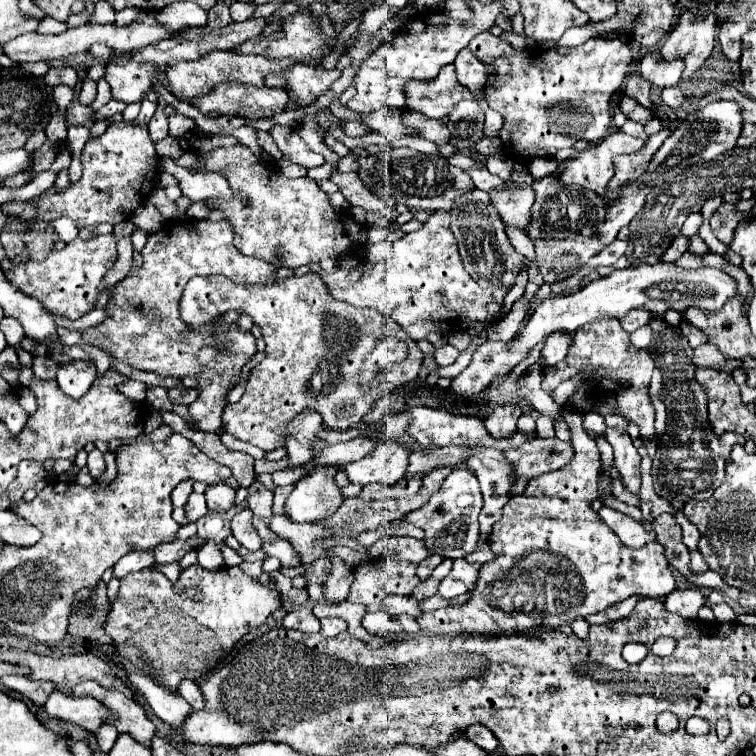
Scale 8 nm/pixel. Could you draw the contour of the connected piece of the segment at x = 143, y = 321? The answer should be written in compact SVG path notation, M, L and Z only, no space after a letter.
M168 220L156 234L150 234L142 254L142 268L130 272L118 282L110 294L110 316L84 332L88 344L104 344L114 358L124 364L154 372L158 376L184 378L194 376L198 380L200 396L188 406L188 424L194 424L202 432L218 432L222 428L222 410L226 406L226 394L232 382L238 378L240 368L256 354L256 342L250 332L242 332L236 324L230 326L224 338L228 352L220 354L216 348L214 332L220 320L214 320L200 332L188 330L178 314L178 302L186 282L192 276L222 274L236 284L272 284L274 266L260 258L244 256L232 244L232 226L226 220Z

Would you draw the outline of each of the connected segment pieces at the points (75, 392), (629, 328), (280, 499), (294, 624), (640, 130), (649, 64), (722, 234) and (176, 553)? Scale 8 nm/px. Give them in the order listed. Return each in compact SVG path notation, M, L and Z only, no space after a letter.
M76 360L60 366L56 378L60 390L76 400L88 392L94 380L96 380L96 366L94 362L84 362L84 360Z
M630 312L626 318L622 318L622 328L626 332L634 332L638 328L646 325L646 320L649 319L649 312Z
M276 486L276 490L274 490L274 506L272 506L274 514L284 514L284 502L286 502L290 492L292 492L292 486Z
M302 606L294 612L288 612L282 620L284 628L294 628L300 632L318 632L320 630L320 622L318 618L312 614L310 606Z
M630 120L622 126L622 132L630 134L630 136L634 136L634 138L642 138L642 140L646 140L646 138L648 138L648 136L646 136L646 132L644 132L644 126L642 126L642 124L638 124L638 122L630 122Z
M657 52L648 53L640 60L640 74L644 80L650 82L652 86L658 86L658 88L676 86L682 70L684 70L682 60L664 62Z
M722 204L714 216L712 216L712 232L714 236L722 242L722 244L730 244L732 242L732 232L734 228L738 226L738 220L742 218L742 214L748 214L748 212L736 212L732 204Z
M196 538L174 540L174 542L168 542L168 544L158 544L152 550L152 554L154 554L156 564L172 564L172 562L178 562L186 552L194 550L196 546L198 546L198 540Z

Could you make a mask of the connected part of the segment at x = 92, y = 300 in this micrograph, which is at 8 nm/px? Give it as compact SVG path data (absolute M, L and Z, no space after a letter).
M102 234L94 236L90 240L76 238L74 242L66 244L62 250L52 250L46 260L34 262L26 260L20 264L12 264L12 268L6 272L6 278L14 288L24 292L26 296L48 296L48 310L56 316L64 316L68 320L76 320L90 312L96 304L96 300L102 294L102 280L112 270L114 262L118 258L116 250L116 236L114 234Z

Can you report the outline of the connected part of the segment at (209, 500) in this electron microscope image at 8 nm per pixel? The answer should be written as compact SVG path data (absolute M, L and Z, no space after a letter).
M208 484L206 486L206 504L208 504L208 510L218 510L218 512L224 512L224 510L230 510L234 506L234 494L236 490L230 488L228 484Z

